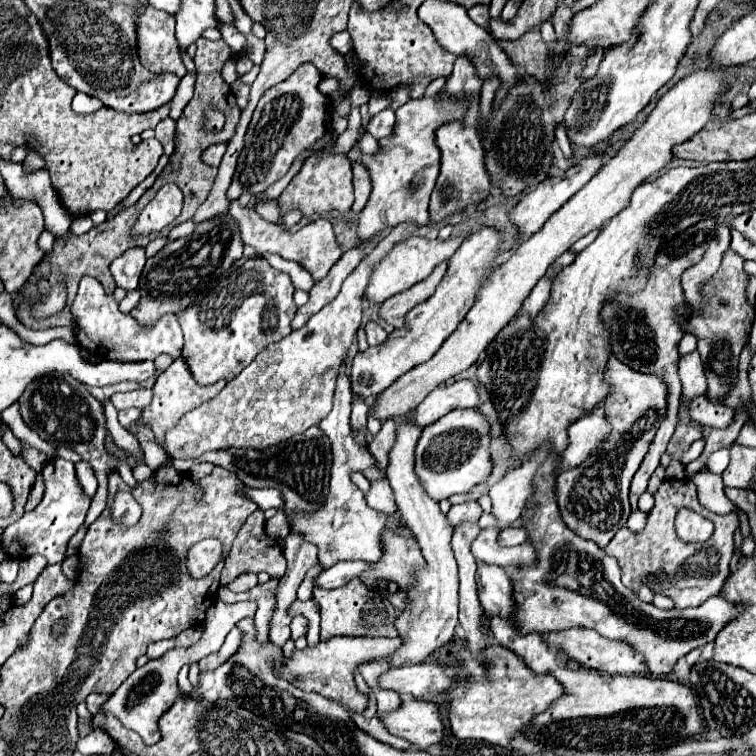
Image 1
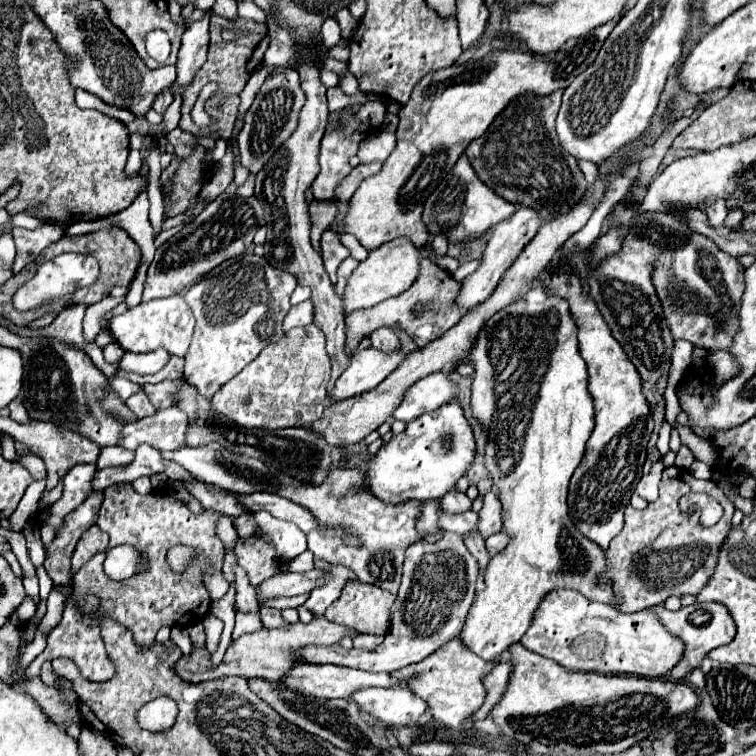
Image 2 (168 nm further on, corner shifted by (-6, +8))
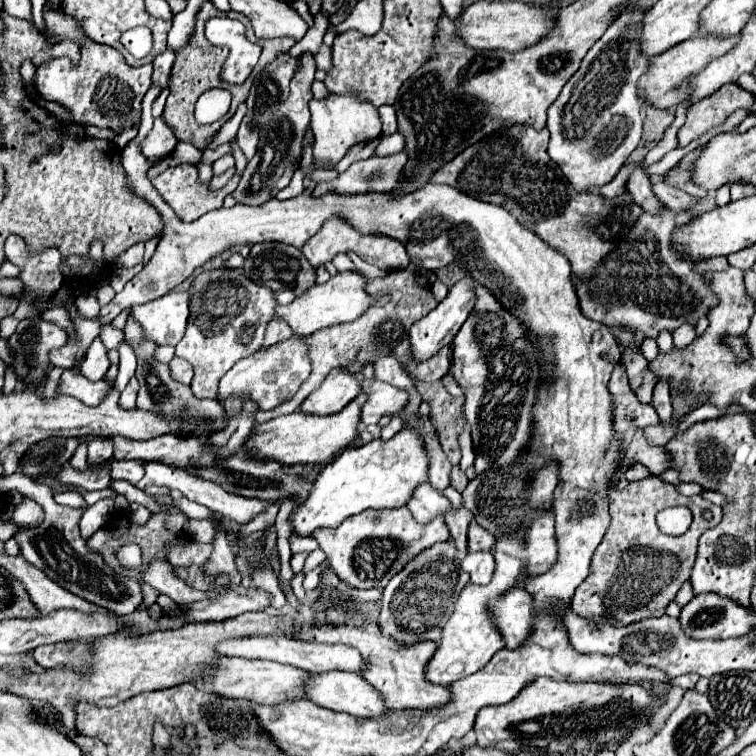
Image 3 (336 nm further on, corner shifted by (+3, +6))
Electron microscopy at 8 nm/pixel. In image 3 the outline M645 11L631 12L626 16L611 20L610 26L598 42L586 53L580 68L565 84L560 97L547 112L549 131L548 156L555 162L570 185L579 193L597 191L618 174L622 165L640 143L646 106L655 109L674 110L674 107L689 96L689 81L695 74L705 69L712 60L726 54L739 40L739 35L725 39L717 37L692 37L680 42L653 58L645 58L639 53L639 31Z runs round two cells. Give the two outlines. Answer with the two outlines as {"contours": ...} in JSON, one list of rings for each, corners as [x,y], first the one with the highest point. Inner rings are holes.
{"contours":[[[[645,11],[631,12],[611,20],[606,32],[586,53],[580,68],[568,80],[560,97],[547,112],[548,156],[579,193],[597,191],[601,186],[611,182],[640,143],[646,105],[637,97],[637,82],[650,63],[649,58],[639,53],[639,31],[644,13]]],[[[739,35],[725,39],[717,37],[692,37],[690,40],[680,42],[677,46],[666,50],[658,56],[650,59],[647,70],[640,76],[637,82],[637,97],[643,100],[646,106],[655,109],[674,110],[674,107],[687,99],[689,96],[689,81],[695,74],[705,69],[712,60],[726,54],[731,47],[735,46]]]]}

